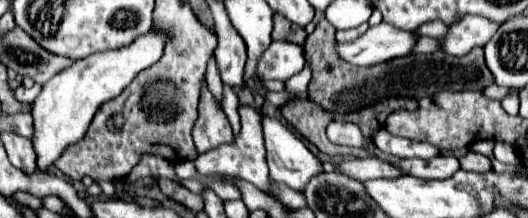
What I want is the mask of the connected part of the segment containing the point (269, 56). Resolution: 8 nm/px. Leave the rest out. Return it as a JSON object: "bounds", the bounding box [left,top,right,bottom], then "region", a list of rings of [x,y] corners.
{"bounds":[257,40,305,80],"region":[[[275,40],[271,46],[263,52],[257,76],[263,80],[287,80],[293,74],[301,72],[305,66],[303,60],[303,48],[297,44],[289,44],[285,40]]]}

